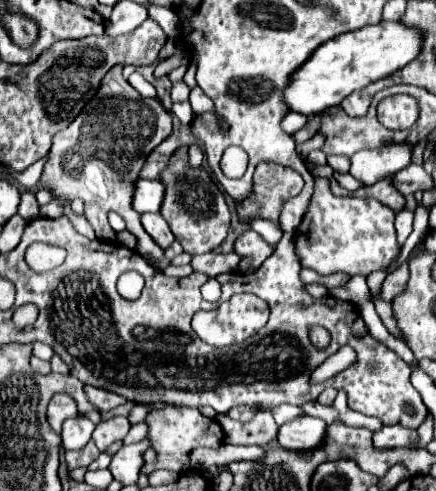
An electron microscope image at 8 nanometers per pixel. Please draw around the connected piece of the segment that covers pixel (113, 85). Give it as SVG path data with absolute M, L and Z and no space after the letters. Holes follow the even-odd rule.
M114 66L104 78L96 94L96 102L106 102L104 110L98 114L90 114L88 108L78 114L78 118L62 132L54 136L52 150L48 154L48 162L42 172L44 186L54 194L54 200L40 208L42 216L58 218L62 216L62 208L58 206L58 196L66 196L68 200L82 198L90 224L96 230L98 240L110 238L110 228L106 224L106 214L110 210L118 212L126 220L126 230L136 236L135 250L142 256L154 260L153 266L158 270L166 270L170 261L164 256L162 248L146 234L140 224L140 214L132 210L132 194L134 182L140 178L140 170L146 162L146 156L172 132L172 116L164 110L158 98L142 98L124 78L122 66ZM112 102L122 102L120 106L110 106Z

